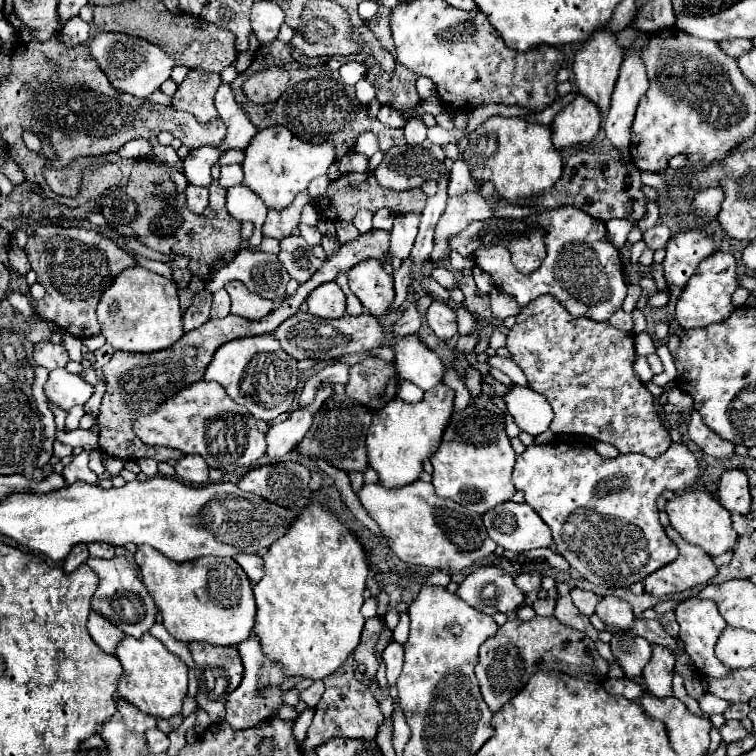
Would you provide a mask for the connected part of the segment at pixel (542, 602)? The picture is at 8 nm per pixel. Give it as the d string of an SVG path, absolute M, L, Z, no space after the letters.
M536 599L532 609L536 611L536 615L552 615L552 611L554 611L554 599Z

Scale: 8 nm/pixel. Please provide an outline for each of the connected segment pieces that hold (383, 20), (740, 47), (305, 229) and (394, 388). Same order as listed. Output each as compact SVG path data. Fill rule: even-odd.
M380 7L378 13L374 15L374 19L368 21L367 25L376 35L376 39L380 41L380 45L394 55L394 41L392 41L392 31L390 31L390 13L392 13L392 9Z
M724 39L724 41L720 41L718 45L720 45L720 49L722 49L726 55L738 57L738 55L742 55L742 51L750 51L752 41L748 41L748 39L730 39L730 41Z
M304 224L299 225L300 235L303 237L308 245L320 245L322 239L322 233L317 229L317 227L310 227Z
M368 357L348 369L346 395L372 411L380 411L398 393L398 373L392 361Z

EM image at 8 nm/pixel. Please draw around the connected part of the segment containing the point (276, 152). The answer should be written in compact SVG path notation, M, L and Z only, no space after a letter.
M286 127L262 129L254 135L250 145L244 149L244 185L252 189L268 209L286 209L300 191L306 191L308 183L320 175L326 175L328 167L336 161L334 149L328 143L308 145L292 135Z

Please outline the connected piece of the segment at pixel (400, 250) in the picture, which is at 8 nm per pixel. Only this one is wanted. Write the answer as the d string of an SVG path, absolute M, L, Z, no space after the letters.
M404 213L394 219L392 227L392 239L390 239L390 253L396 257L394 259L394 269L400 265L400 261L410 253L410 247L416 239L418 233L418 223L420 223L420 213Z

